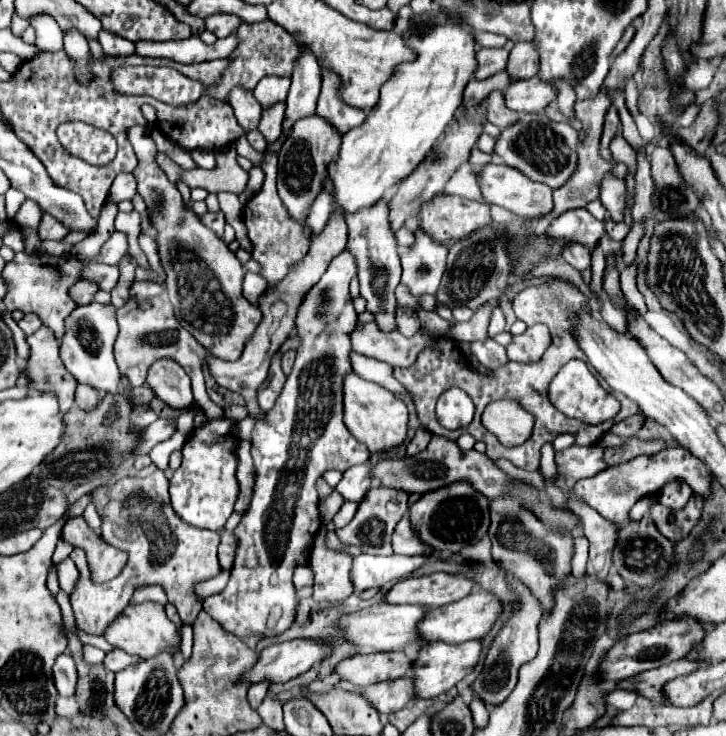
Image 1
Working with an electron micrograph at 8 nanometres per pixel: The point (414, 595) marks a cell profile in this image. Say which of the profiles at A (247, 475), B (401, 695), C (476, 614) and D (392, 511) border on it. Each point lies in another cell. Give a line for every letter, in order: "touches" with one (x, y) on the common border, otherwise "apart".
A: apart
B: apart
C: touches (452, 601)
D: apart

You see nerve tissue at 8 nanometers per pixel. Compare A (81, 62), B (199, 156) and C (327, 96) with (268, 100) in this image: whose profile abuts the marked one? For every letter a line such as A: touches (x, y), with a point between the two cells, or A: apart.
A: apart
B: apart
C: apart

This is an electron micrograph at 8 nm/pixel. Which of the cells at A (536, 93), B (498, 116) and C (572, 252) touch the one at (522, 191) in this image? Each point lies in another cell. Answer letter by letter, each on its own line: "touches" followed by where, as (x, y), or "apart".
A: apart
B: apart
C: apart

